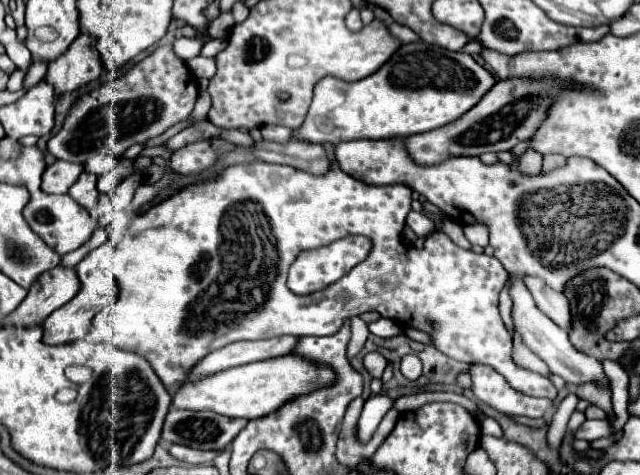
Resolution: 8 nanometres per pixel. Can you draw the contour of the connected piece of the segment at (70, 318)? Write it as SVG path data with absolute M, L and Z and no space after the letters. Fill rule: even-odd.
M91 272L89 276L81 278L81 286L79 292L75 294L75 298L71 298L67 304L63 304L59 310L51 312L45 320L43 320L43 344L49 346L57 346L57 344L67 344L67 342L75 342L79 338L83 338L89 332L91 326L91 318L105 306L109 306L117 296L117 286L113 282L113 278L109 274L103 272Z

